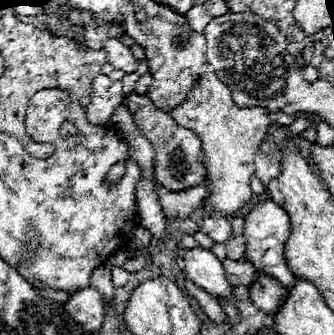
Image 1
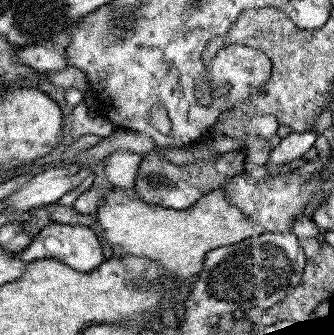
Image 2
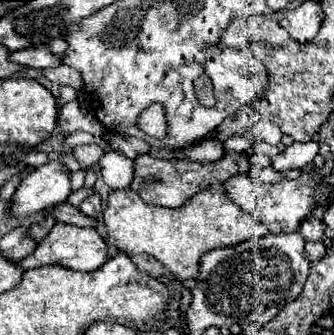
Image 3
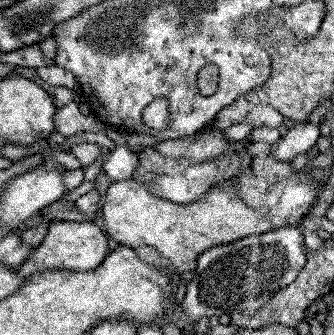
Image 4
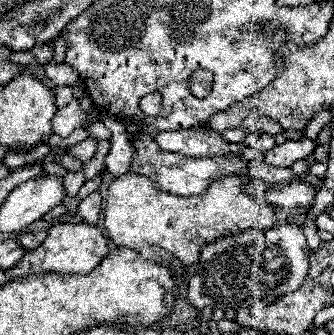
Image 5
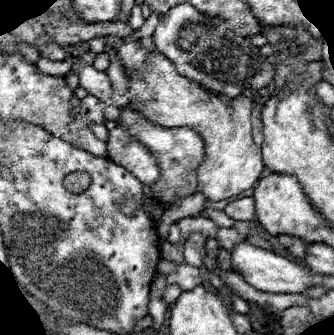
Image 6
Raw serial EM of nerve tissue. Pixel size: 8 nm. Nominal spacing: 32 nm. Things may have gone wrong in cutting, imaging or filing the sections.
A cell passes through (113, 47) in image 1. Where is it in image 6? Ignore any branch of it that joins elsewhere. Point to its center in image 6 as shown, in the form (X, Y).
(96, 82)

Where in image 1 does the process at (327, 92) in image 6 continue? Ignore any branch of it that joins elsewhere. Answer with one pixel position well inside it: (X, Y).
(326, 134)

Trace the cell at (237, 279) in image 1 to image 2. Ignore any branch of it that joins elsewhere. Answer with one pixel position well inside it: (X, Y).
(40, 216)

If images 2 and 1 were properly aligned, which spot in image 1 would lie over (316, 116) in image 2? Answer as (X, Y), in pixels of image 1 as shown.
(92, 43)

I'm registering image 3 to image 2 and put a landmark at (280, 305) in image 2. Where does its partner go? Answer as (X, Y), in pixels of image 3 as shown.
(278, 319)

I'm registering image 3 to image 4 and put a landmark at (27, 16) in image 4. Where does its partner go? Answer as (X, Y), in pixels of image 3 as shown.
(34, 16)

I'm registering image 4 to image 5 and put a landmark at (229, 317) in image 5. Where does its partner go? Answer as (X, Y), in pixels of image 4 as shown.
(223, 322)

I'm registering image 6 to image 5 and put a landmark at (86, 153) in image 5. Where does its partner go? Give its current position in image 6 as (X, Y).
(198, 238)

